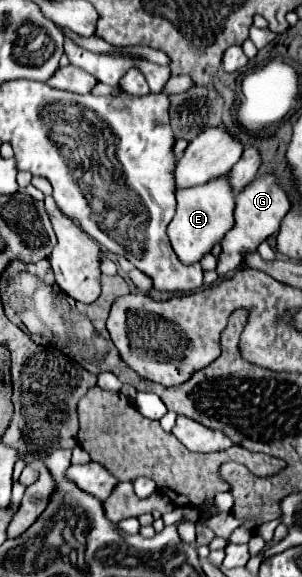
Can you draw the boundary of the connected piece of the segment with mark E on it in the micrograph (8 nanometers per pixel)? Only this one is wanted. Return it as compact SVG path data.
M227 175L211 179L211 183L203 183L199 187L177 191L177 213L167 227L177 257L183 263L197 263L205 253L209 253L211 247L219 243L223 235L233 227L233 209L235 197Z

